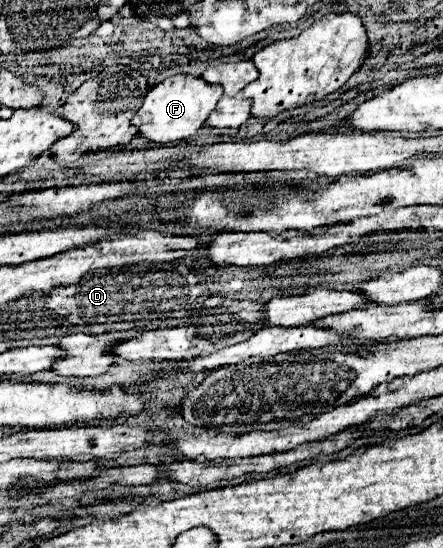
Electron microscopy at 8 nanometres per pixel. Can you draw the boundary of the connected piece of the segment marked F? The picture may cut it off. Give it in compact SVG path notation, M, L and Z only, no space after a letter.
M172 75L146 93L144 103L134 115L132 123L138 127L140 135L146 141L152 141L156 145L186 141L204 125L206 117L214 111L220 97L222 87L208 85L204 79L192 75Z

